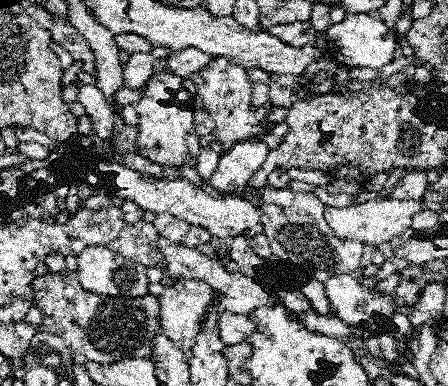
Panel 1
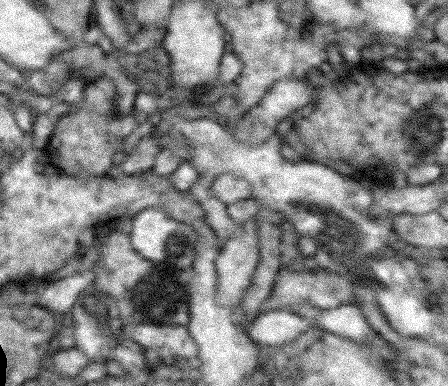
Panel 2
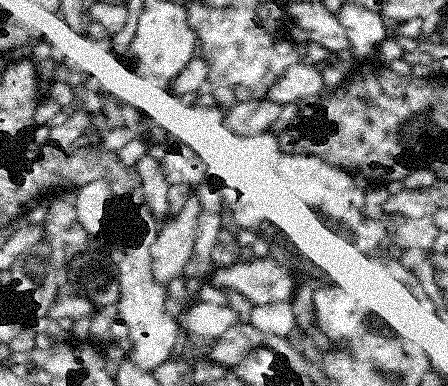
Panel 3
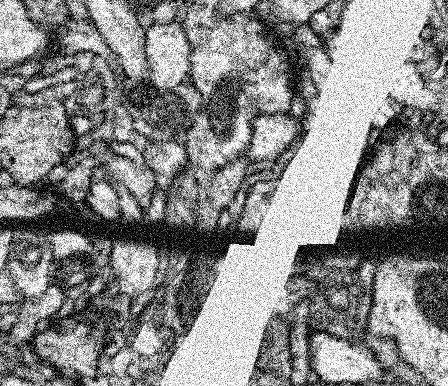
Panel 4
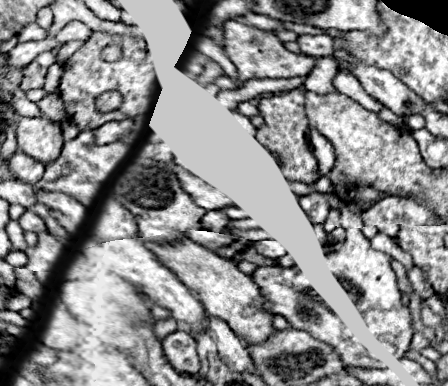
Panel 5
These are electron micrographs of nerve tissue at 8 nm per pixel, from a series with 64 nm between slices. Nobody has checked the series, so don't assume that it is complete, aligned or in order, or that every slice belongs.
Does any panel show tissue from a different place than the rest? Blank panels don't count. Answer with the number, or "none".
5

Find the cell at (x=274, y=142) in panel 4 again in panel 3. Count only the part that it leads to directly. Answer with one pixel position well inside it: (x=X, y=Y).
(x=300, y=81)

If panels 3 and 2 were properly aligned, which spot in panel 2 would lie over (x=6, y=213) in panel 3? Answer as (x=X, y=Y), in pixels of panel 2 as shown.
(x=62, y=252)

